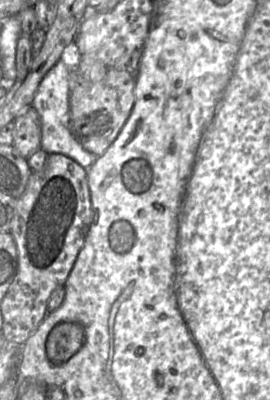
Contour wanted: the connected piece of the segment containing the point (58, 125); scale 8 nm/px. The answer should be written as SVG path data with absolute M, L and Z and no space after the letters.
M71 43L63 52L61 59L47 72L35 94L32 106L41 118L42 134L41 149L48 154L63 154L70 157L85 169L89 169L98 156L87 151L70 131L70 93L71 71L77 70L78 50L75 43Z

